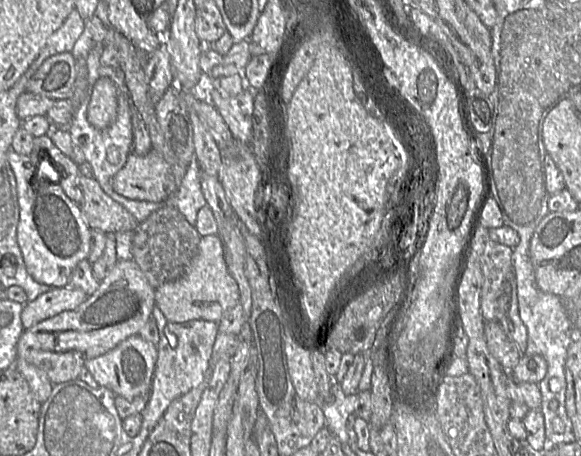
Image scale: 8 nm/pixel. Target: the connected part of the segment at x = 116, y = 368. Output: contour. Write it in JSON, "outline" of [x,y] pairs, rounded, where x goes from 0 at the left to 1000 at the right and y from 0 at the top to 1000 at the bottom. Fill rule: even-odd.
{"outline":[[[232,732],[189,770],[150,792],[146,807],[158,820],[170,846],[189,853],[198,868],[227,875],[256,860],[270,783],[270,757]]]}

